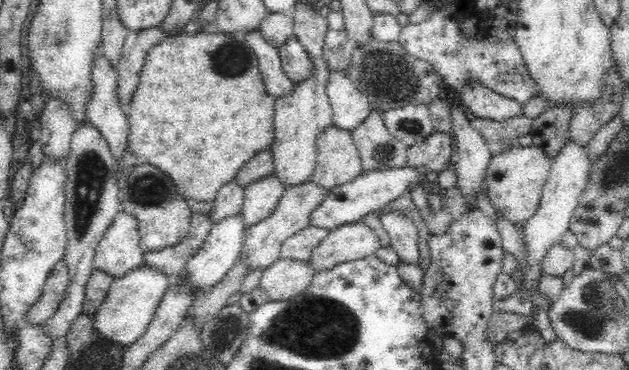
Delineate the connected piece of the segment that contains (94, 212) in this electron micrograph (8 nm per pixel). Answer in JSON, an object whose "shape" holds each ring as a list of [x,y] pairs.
{"shape":[[[86,119],[82,122],[78,122],[76,130],[73,133],[70,142],[70,153],[67,157],[66,163],[66,185],[65,185],[65,210],[64,218],[67,223],[67,244],[65,254],[62,260],[67,263],[70,272],[70,281],[67,285],[65,296],[55,311],[55,314],[45,321],[44,329],[48,332],[51,338],[58,339],[64,337],[71,326],[71,322],[83,312],[84,305],[84,292],[85,284],[91,276],[91,272],[94,270],[93,259],[95,256],[96,246],[101,242],[105,231],[109,229],[109,226],[115,220],[117,213],[121,210],[118,185],[119,173],[117,170],[118,161],[113,156],[109,145],[103,138],[103,135],[90,123],[90,120]]]}

